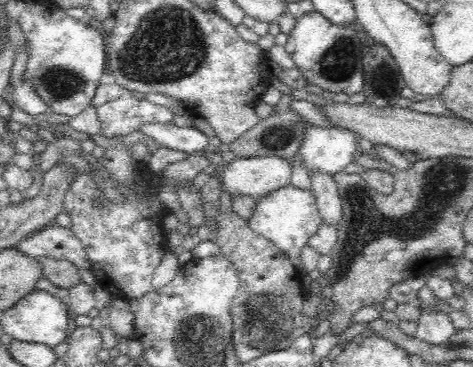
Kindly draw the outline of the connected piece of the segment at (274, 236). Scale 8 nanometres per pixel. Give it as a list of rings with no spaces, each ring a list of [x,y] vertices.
[[[289,184],[277,189],[277,191],[263,195],[255,203],[255,208],[247,221],[253,232],[271,241],[277,249],[288,257],[297,272],[303,276],[307,274],[301,264],[300,256],[311,237],[323,223],[316,199],[309,189],[300,189]]]

